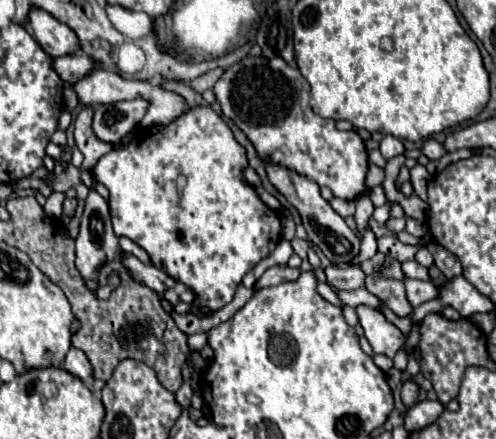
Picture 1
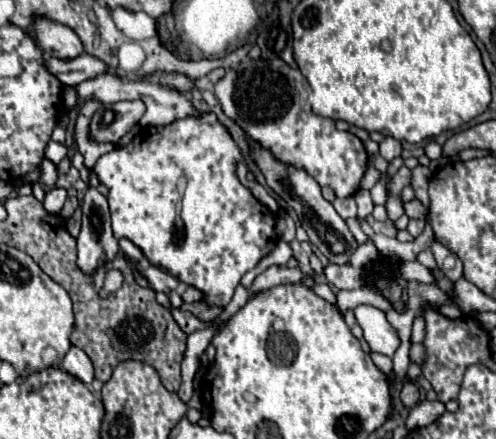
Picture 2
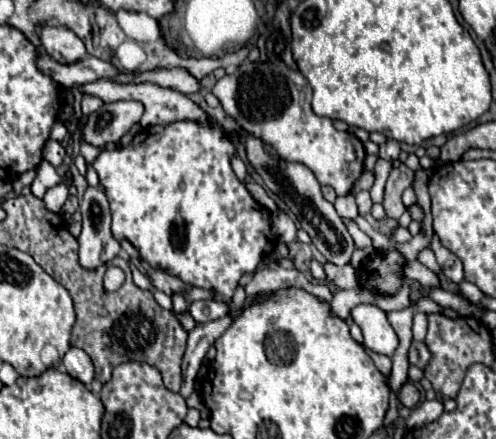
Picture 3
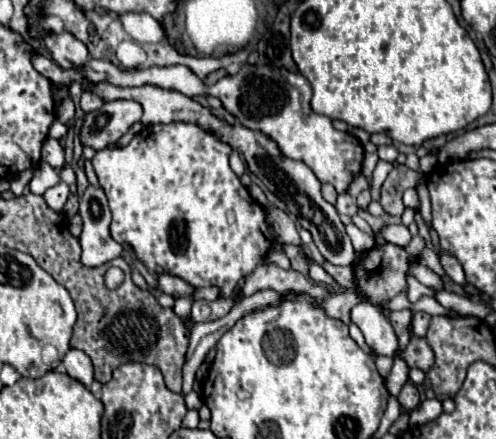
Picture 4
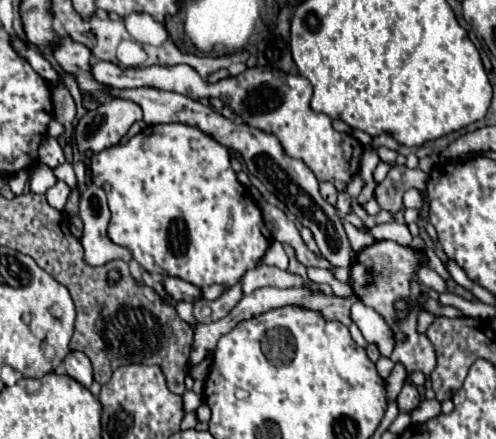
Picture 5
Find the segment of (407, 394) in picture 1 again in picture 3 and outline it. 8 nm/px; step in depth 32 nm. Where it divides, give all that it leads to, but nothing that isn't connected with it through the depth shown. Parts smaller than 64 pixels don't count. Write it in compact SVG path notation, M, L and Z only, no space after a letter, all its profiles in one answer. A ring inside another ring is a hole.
M406 382L402 388L400 388L400 402L406 406L406 408L414 408L420 400L420 394L418 394L418 388L412 384L412 382Z

